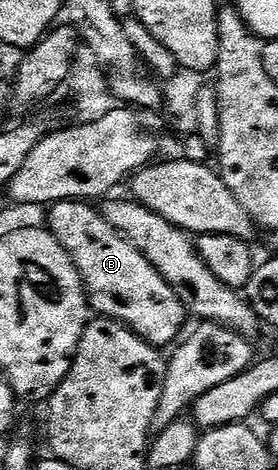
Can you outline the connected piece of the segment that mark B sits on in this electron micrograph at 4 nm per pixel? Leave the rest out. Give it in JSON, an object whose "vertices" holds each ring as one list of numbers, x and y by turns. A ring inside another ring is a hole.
{"vertices":[[61,200,57,204,50,205,48,212,51,213,45,221,46,227,77,266,79,276,83,279,83,289,87,291,90,311,108,320,115,320,118,324,124,324,126,328,132,328,145,342,155,345,160,350,166,349,166,344,174,345,180,339,179,331,182,330,183,323,189,320,189,313,162,274,131,245,126,237,115,231,98,207,78,200]]}

